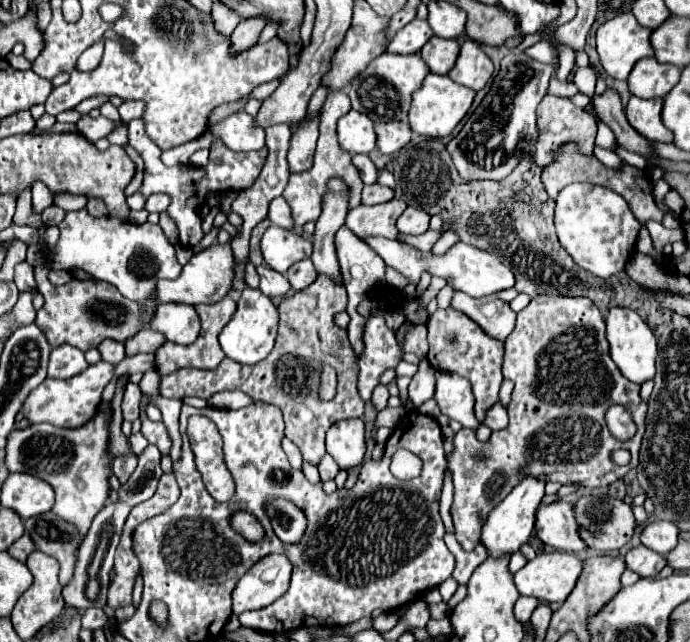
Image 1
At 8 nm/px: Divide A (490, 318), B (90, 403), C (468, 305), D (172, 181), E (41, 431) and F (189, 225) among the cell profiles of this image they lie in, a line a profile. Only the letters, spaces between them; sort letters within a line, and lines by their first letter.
A C
B
D F
E

